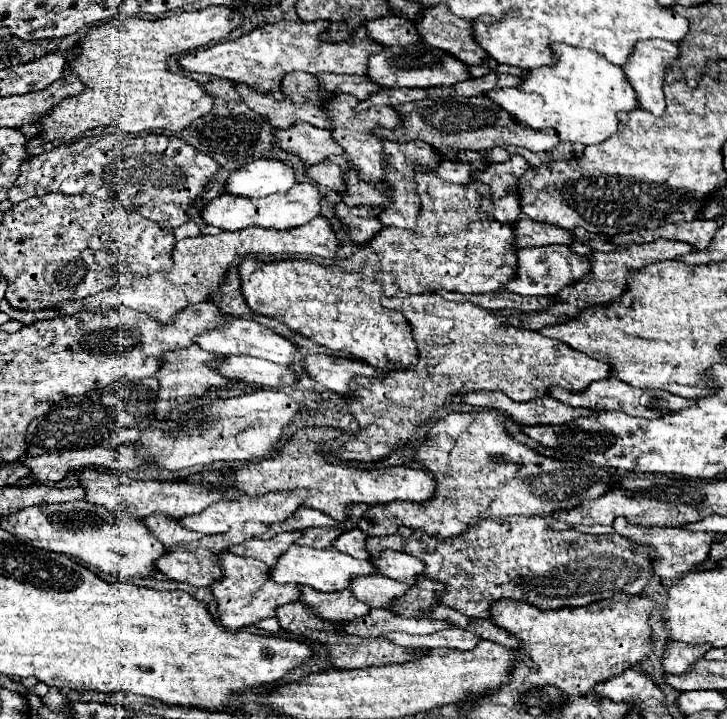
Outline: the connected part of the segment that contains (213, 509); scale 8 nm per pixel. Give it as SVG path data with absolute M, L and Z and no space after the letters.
M271 491L265 495L241 495L241 499L221 499L217 503L211 503L207 509L203 509L197 515L185 515L181 519L177 519L177 523L189 531L195 533L203 533L203 535L213 535L213 533L225 533L235 525L243 525L247 521L259 521L265 525L271 523L281 523L285 519L289 519L297 507L303 505L303 497L297 495L297 491Z

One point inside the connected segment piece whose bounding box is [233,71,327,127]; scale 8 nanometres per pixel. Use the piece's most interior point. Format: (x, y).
(300, 102)

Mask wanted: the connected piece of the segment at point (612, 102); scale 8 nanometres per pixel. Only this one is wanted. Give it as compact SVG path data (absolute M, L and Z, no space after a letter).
M551 43L553 53L553 65L529 69L525 77L521 77L521 83L517 87L495 87L487 93L483 93L487 99L497 103L503 111L507 111L515 123L521 127L533 127L533 129L553 129L561 141L571 143L583 143L583 145L595 145L607 139L607 135L613 135L617 131L617 113L619 111L633 111L637 109L635 103L635 91L631 91L631 85L623 79L623 71L619 71L617 65L607 63L601 55L595 55L593 51L569 47L563 43Z

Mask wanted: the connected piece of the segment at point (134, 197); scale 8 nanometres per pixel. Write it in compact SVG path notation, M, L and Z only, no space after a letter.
M107 133L29 157L19 171L17 181L9 189L9 201L13 205L31 197L43 197L49 191L63 195L87 193L103 201L119 201L125 209L151 219L159 227L177 229L189 221L187 207L219 171L219 165L209 155L197 153L179 137Z

